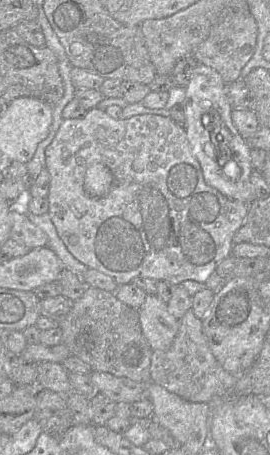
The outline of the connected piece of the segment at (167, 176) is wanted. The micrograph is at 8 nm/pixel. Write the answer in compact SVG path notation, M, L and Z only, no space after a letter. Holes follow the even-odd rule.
M93 108L82 117L64 120L52 143L47 147L45 155L46 169L50 173L50 190L47 197L49 201L48 213L59 237L77 260L89 269L100 271L112 277L118 285L132 283L134 279L139 277L152 278L157 281L163 280L174 286L187 280L205 284L210 275L215 272L217 265L231 255L234 245L233 237L247 217L250 203L230 199L205 182L200 164L191 151L185 129L177 125L171 117L144 114L129 119L115 120L105 111ZM95 163L107 166L113 175L110 191L103 197L91 197L84 190L86 171L89 166Z

